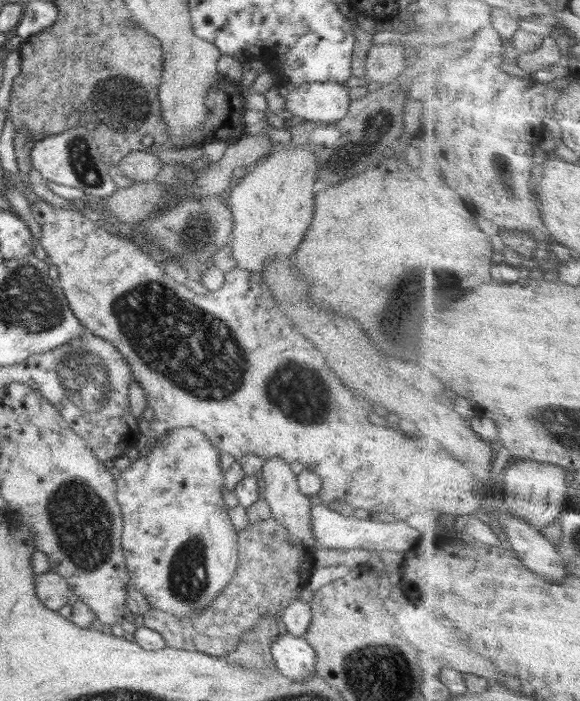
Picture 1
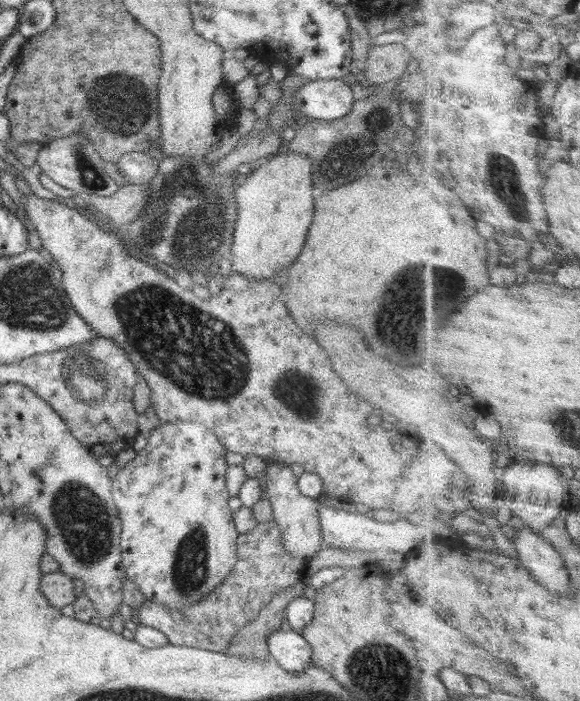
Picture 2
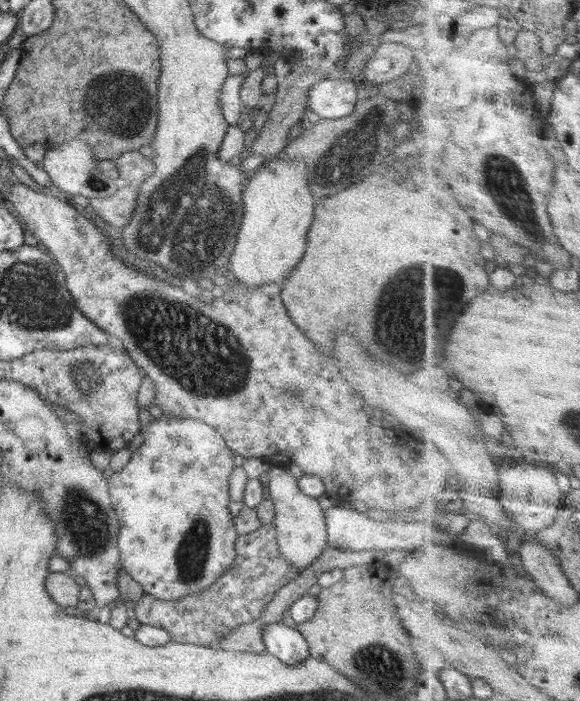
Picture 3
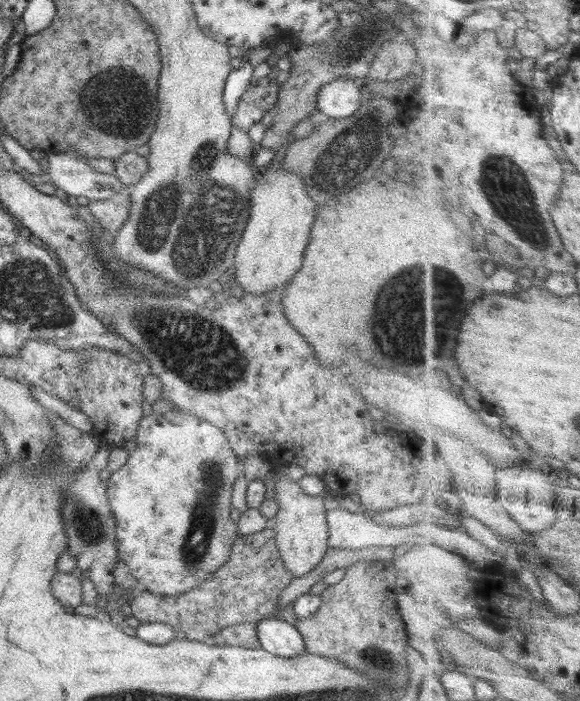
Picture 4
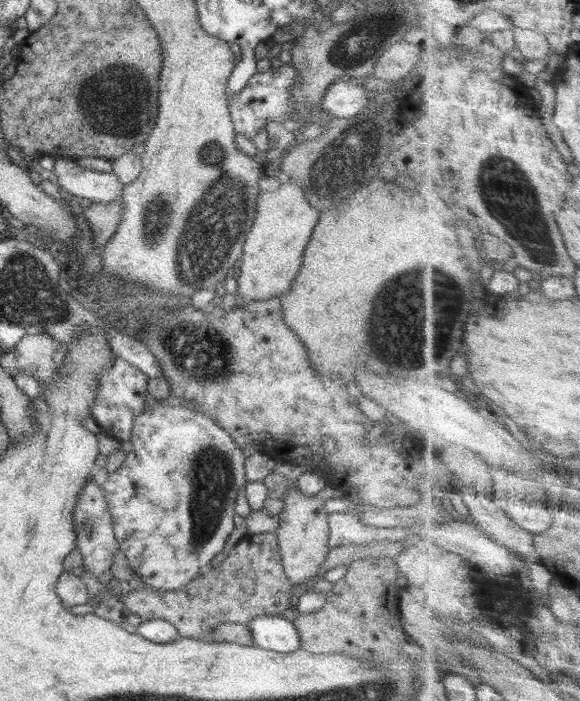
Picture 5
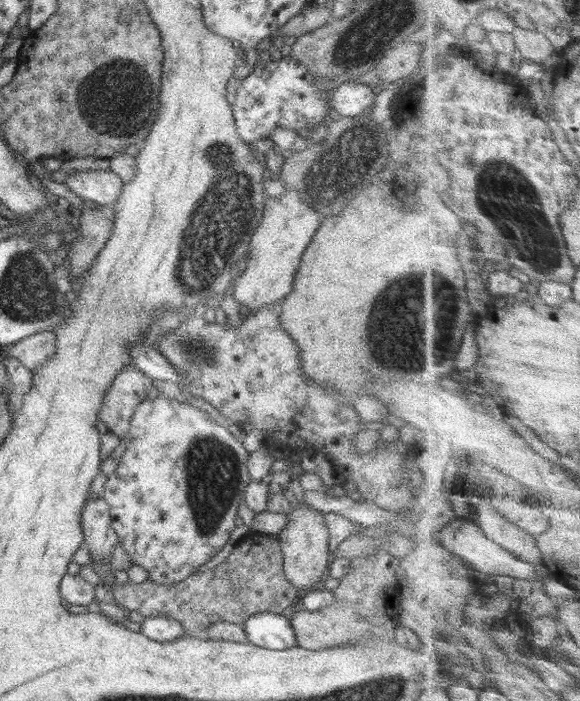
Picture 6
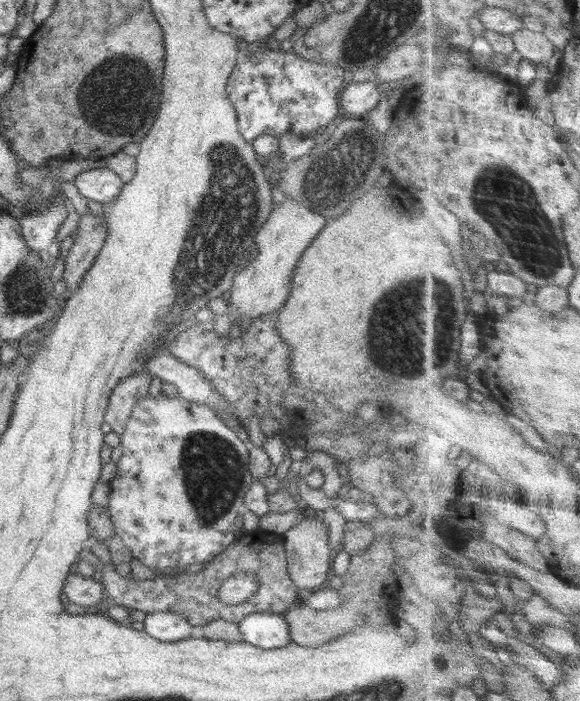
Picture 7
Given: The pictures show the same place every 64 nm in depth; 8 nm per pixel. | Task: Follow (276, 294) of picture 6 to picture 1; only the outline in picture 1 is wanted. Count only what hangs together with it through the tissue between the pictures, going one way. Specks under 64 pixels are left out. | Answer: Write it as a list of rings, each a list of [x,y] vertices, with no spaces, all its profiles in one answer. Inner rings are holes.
[[[289,145],[272,150],[264,156],[262,163],[256,164],[249,173],[246,172],[244,178],[233,182],[228,204],[234,221],[230,246],[238,267],[260,274],[268,259],[288,256],[298,248],[314,214],[316,174],[316,155],[308,147]]]

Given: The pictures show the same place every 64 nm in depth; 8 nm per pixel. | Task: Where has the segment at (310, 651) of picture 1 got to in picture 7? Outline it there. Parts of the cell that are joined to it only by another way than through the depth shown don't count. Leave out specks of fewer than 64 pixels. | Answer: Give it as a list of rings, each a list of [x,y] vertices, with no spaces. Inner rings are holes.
[[[248,614],[239,622],[243,640],[261,649],[274,649],[291,643],[289,626],[283,615]]]

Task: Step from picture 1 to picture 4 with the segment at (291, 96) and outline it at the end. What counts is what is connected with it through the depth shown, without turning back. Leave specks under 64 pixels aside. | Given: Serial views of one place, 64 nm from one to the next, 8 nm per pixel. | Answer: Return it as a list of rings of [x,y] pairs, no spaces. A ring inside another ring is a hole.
[[[351,78],[336,79],[317,94],[317,108],[330,119],[348,118],[362,106],[367,83]]]

